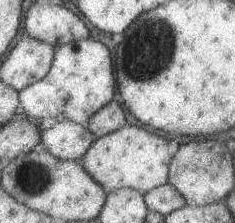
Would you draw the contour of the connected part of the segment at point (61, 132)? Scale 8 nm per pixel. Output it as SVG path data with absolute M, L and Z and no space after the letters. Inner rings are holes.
M74 121L52 122L42 128L42 148L62 160L77 160L97 141L88 128Z

